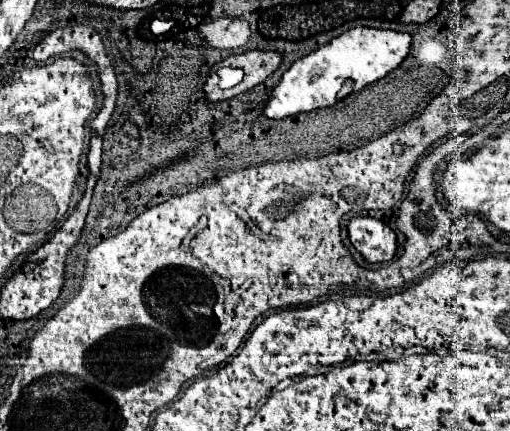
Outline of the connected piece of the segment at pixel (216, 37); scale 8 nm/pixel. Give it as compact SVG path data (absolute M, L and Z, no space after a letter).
M223 16L199 28L199 34L207 38L213 48L237 48L247 42L251 28L241 16Z

